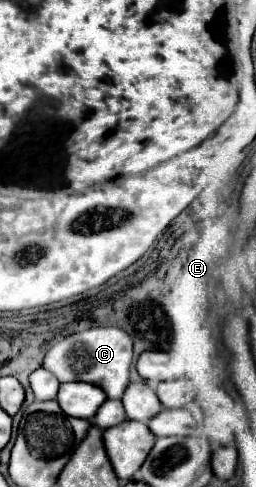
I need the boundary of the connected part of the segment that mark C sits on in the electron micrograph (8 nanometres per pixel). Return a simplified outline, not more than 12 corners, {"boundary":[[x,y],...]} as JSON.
{"boundary":[[115,326],[71,334],[43,368],[121,400],[133,342]]}

